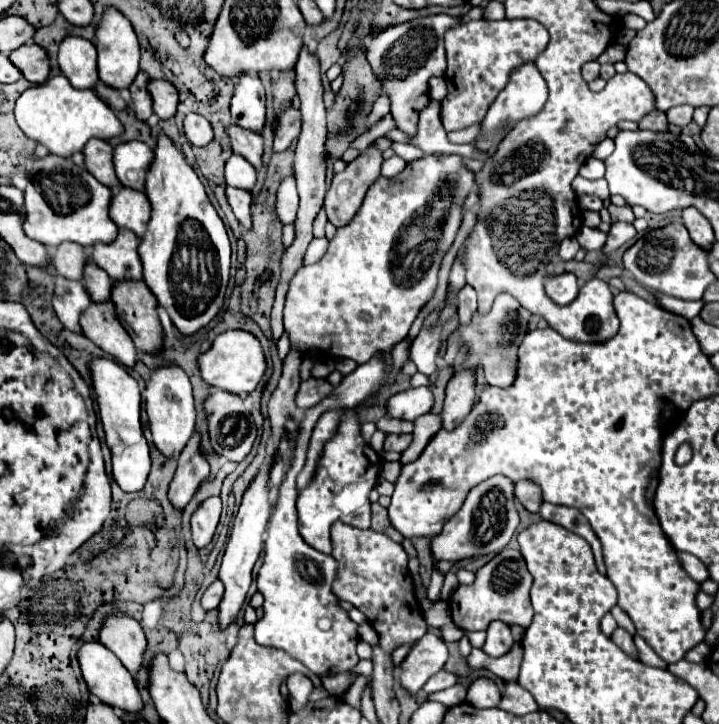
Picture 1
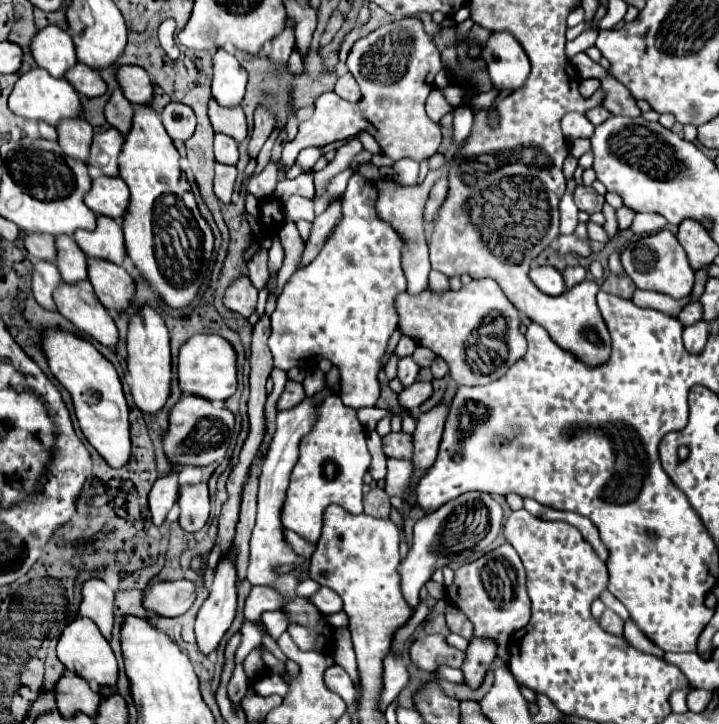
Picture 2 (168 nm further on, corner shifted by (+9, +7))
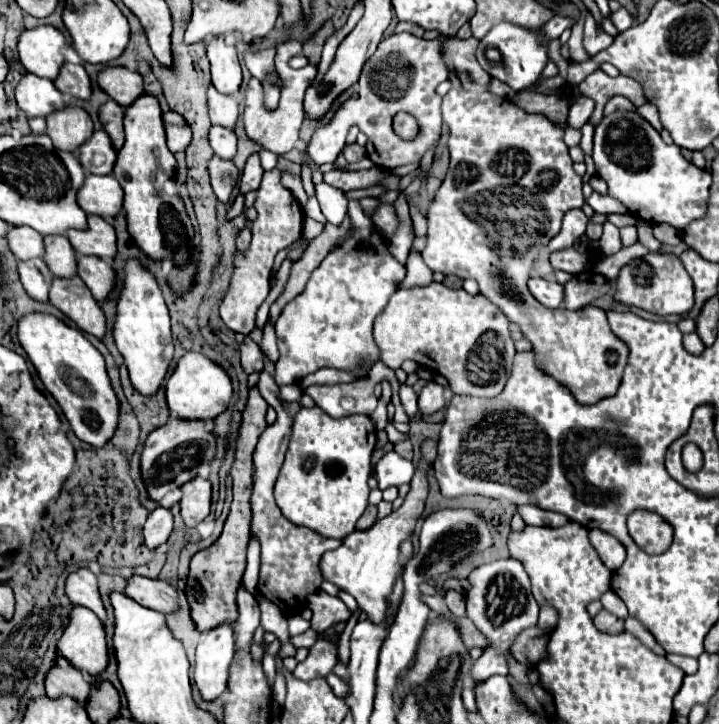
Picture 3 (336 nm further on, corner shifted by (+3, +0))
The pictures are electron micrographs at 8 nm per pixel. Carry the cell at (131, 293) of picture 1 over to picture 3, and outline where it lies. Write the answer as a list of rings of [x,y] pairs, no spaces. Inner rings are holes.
[[[78,256],[78,276],[90,288],[92,296],[100,302],[114,286],[114,270],[98,256]]]

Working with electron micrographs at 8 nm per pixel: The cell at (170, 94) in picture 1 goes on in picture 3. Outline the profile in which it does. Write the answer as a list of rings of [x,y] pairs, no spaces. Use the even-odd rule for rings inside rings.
[[[110,66],[98,72],[96,78],[98,86],[106,90],[106,94],[116,100],[120,106],[130,106],[142,92],[144,92],[144,82],[138,72],[130,72],[128,68],[122,66]]]

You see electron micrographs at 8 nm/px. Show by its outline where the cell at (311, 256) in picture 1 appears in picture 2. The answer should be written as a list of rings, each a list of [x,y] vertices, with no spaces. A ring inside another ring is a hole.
[[[284,223],[282,229],[278,231],[280,233],[280,239],[282,239],[282,247],[284,247],[284,263],[278,271],[278,287],[276,287],[276,293],[272,295],[272,299],[268,299],[268,305],[266,305],[266,313],[270,315],[276,307],[276,297],[280,295],[284,283],[290,279],[290,275],[298,269],[300,265],[300,257],[304,253],[304,239],[300,237],[298,229],[294,223]]]

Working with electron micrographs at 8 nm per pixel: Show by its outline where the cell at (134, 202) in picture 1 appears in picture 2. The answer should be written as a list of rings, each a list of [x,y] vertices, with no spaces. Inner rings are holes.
[[[98,177],[92,181],[92,189],[84,197],[84,203],[96,215],[108,215],[112,219],[122,219],[128,211],[130,189],[120,177]]]

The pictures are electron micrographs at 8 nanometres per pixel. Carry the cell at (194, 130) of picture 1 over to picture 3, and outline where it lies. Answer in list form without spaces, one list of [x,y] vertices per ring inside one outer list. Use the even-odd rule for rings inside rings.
[[[164,112],[162,114],[162,122],[164,122],[164,130],[166,130],[166,144],[170,148],[170,152],[180,152],[190,144],[192,132],[186,126],[186,122],[182,120],[180,114],[176,112]]]

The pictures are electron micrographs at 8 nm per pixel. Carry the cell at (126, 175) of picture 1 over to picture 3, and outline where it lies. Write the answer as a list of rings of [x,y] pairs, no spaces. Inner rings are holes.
[[[96,130],[78,148],[78,160],[86,174],[110,174],[116,162],[116,150],[104,130]]]

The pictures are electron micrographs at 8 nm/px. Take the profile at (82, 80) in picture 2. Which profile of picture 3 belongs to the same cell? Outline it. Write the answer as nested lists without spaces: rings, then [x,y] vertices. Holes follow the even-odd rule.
[[[64,62],[62,68],[60,68],[58,78],[54,80],[54,86],[60,92],[68,92],[68,94],[72,94],[76,98],[90,98],[90,94],[92,94],[90,78],[88,78],[82,64]]]

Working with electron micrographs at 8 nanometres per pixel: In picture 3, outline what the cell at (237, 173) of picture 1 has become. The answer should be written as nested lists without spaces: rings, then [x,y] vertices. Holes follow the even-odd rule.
[[[210,126],[208,140],[210,140],[210,146],[212,146],[216,156],[220,156],[224,160],[234,158],[234,154],[236,154],[236,134],[230,128]]]

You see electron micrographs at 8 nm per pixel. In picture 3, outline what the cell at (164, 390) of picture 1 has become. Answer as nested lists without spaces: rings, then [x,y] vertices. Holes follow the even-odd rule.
[[[130,258],[124,266],[124,284],[116,302],[116,320],[112,334],[118,352],[124,356],[134,388],[146,396],[154,394],[168,372],[174,344],[170,336],[170,316],[162,298],[162,290],[154,274],[148,272],[136,258]]]

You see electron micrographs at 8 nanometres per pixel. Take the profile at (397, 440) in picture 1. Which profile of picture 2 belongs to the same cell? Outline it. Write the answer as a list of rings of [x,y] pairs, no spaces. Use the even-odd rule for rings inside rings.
[[[400,431],[400,433],[388,433],[382,437],[382,449],[388,457],[394,459],[410,459],[414,453],[414,441],[412,435]]]

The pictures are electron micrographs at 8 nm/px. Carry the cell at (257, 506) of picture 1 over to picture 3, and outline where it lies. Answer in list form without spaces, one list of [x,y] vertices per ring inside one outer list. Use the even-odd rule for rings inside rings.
[[[220,624],[200,636],[196,648],[194,682],[200,698],[214,702],[226,690],[228,666],[234,656],[234,632],[230,624]]]

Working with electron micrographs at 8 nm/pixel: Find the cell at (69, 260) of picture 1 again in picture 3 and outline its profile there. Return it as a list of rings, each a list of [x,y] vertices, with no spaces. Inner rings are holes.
[[[12,226],[10,232],[6,232],[6,240],[10,250],[18,260],[30,260],[30,258],[42,258],[44,254],[44,242],[38,232],[26,226]]]

